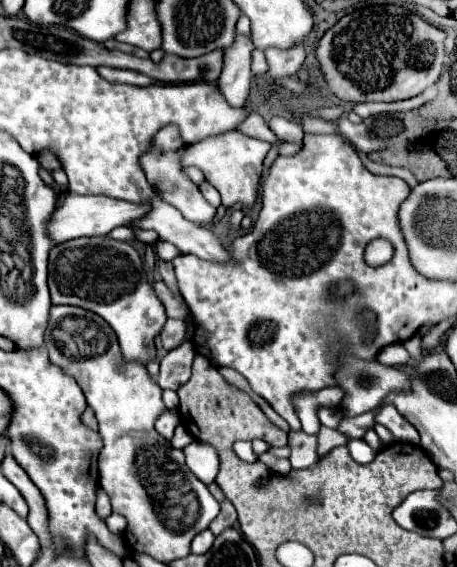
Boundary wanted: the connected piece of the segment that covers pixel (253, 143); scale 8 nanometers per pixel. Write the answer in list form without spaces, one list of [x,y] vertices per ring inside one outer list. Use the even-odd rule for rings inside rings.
[[[231,131],[231,133],[223,133],[219,137],[203,139],[199,143],[189,145],[189,149],[183,157],[183,167],[189,167],[189,165],[199,167],[205,173],[207,181],[221,193],[225,207],[233,207],[235,203],[243,203],[243,207],[251,207],[257,199],[263,159],[269,149],[271,149],[271,143],[267,143],[267,141],[247,137],[241,131]]]

